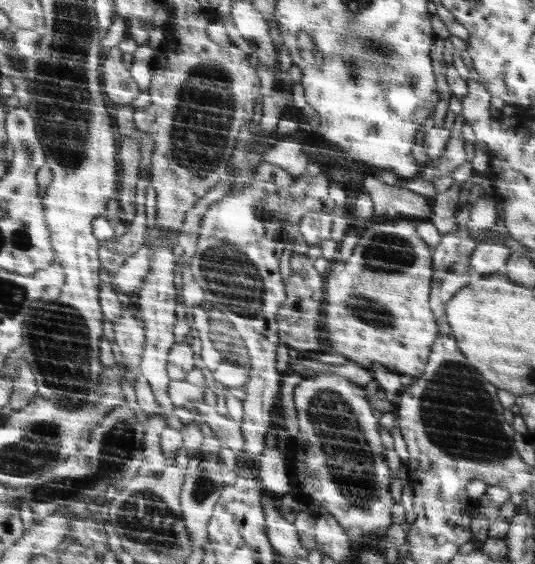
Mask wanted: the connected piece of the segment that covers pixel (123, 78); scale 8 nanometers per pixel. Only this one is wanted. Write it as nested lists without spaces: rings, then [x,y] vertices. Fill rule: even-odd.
[[[118,46],[107,52],[104,78],[104,89],[108,91],[108,98],[117,107],[121,104],[131,104],[143,93],[133,77],[132,70],[124,63],[124,51]]]

